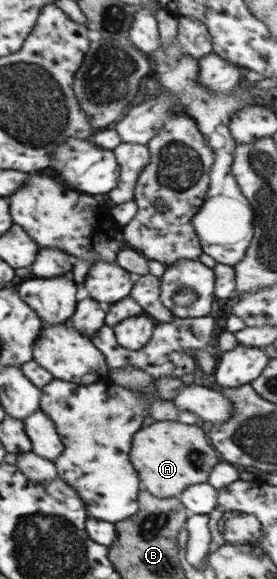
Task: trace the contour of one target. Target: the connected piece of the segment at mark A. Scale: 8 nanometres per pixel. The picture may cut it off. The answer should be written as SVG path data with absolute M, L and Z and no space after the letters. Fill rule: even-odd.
M156 421L140 429L132 437L130 463L136 469L140 483L144 483L144 489L150 495L158 499L174 498L189 485L204 483L208 479L208 473L211 472L218 459L216 454L217 452L208 445L204 431L200 427L182 425L178 421ZM197 455L202 457L202 463L198 465L194 463Z

